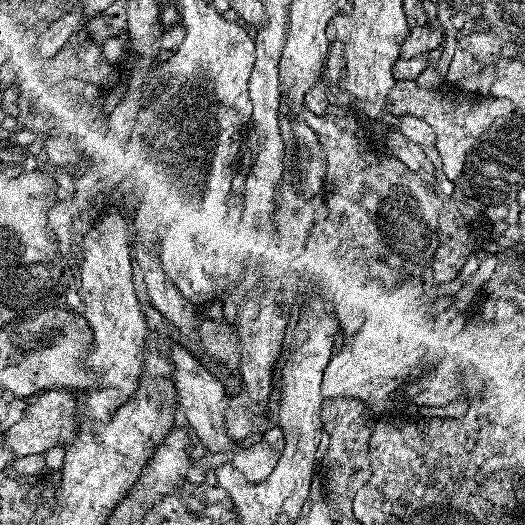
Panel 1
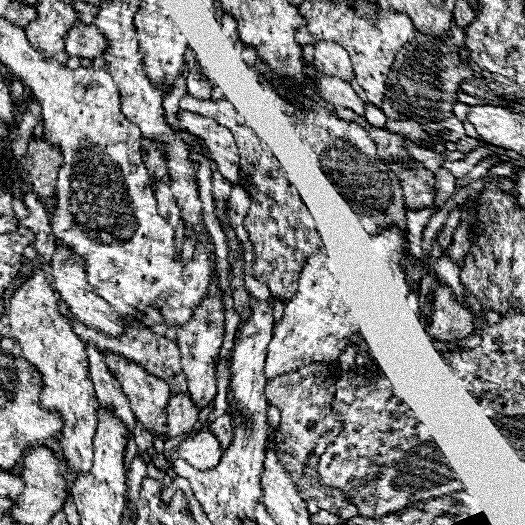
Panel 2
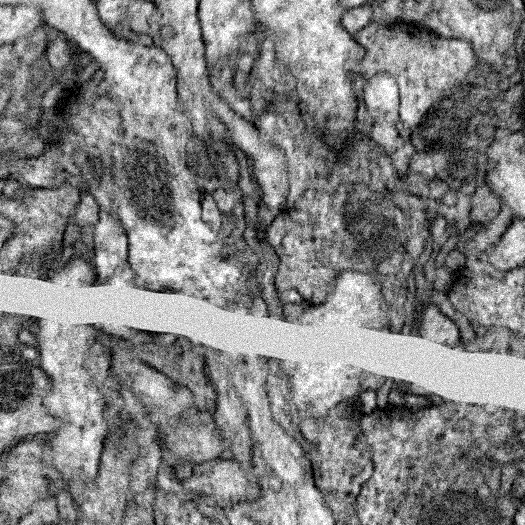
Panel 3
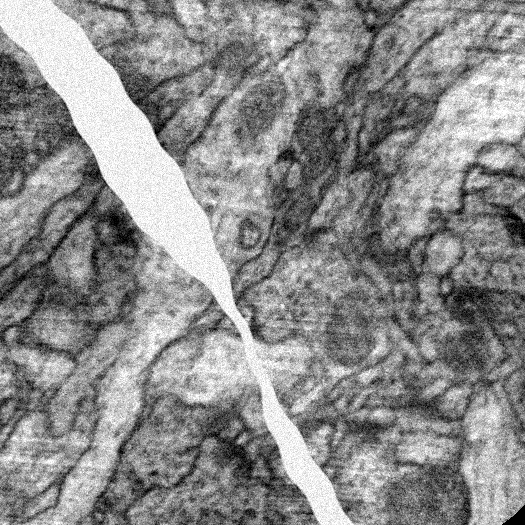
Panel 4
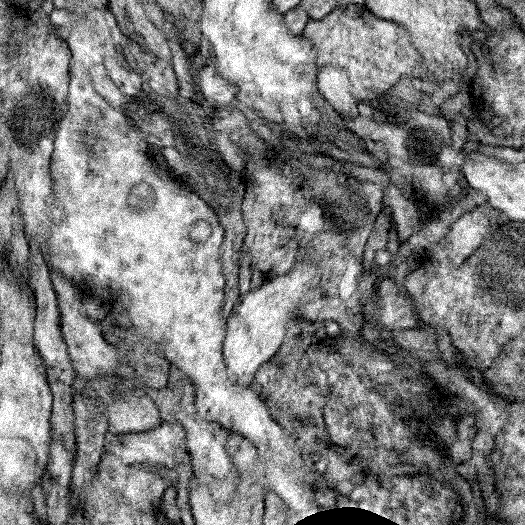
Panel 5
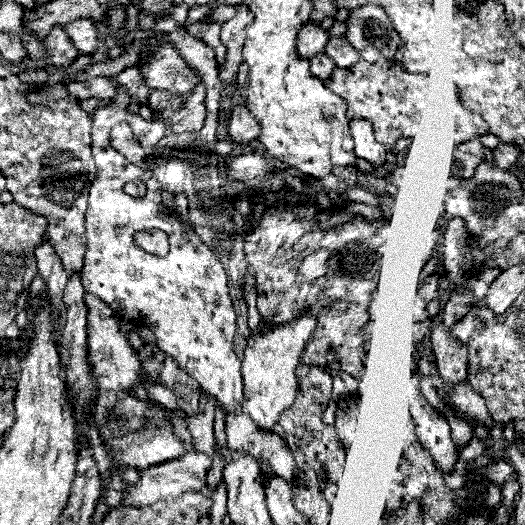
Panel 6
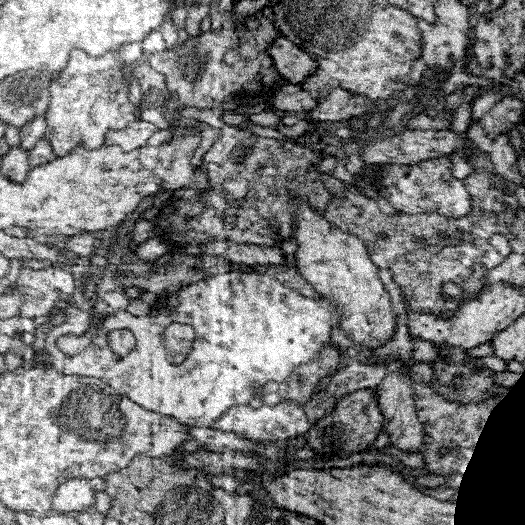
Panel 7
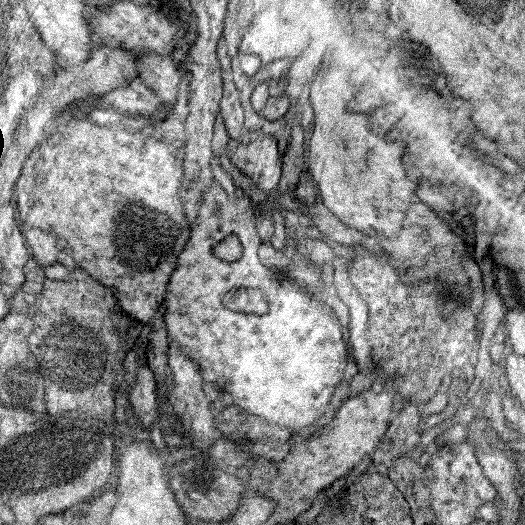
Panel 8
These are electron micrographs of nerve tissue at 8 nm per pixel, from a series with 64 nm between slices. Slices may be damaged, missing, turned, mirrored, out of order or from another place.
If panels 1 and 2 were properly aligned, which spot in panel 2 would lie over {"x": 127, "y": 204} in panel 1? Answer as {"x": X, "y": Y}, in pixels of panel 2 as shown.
{"x": 42, "y": 254}

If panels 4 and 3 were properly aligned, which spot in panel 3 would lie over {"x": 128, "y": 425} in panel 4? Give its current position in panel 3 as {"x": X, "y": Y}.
{"x": 303, "y": 467}

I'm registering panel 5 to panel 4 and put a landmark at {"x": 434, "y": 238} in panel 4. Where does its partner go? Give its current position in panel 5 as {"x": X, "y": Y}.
{"x": 319, "y": 81}

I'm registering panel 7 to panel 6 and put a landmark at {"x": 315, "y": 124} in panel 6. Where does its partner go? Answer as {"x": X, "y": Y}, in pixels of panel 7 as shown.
{"x": 90, "y": 178}

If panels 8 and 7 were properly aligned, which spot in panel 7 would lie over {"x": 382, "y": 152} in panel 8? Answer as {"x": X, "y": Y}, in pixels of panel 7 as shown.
{"x": 74, "y": 166}

